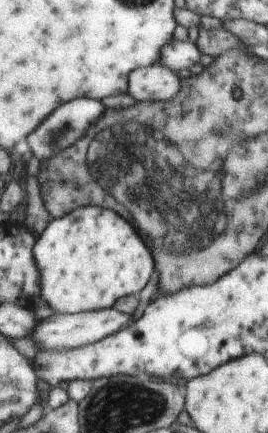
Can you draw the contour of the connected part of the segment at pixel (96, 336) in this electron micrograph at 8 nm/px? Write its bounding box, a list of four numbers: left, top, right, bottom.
[31,306,134,350]

